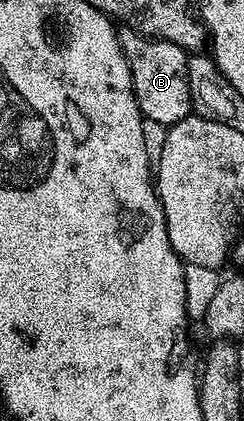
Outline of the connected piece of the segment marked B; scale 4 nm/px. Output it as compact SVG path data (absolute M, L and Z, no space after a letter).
M130 28L119 30L119 43L131 69L131 84L143 117L165 127L185 120L192 113L187 71L188 51L160 38L146 38Z

